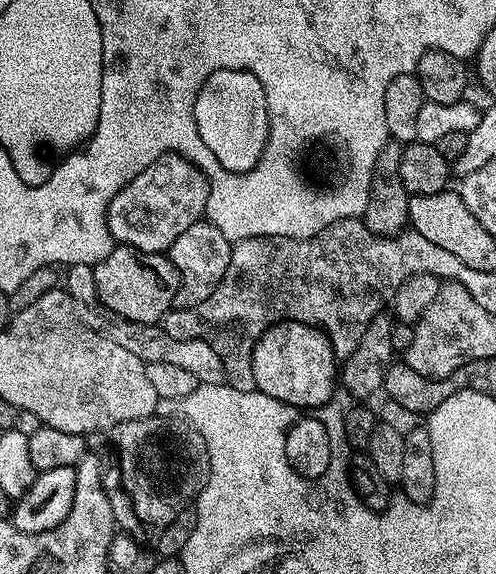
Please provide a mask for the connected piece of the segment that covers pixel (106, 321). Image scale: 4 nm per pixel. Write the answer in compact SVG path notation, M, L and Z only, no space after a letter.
M69 264L62 276L63 287L70 294L72 304L76 307L76 319L85 328L94 330L100 336L110 338L110 342L118 342L130 354L138 354L138 358L145 364L150 362L171 362L174 366L182 366L182 370L190 370L194 378L200 384L225 383L222 358L206 342L201 340L183 340L182 338L170 338L163 326L156 324L139 324L133 320L122 318L114 314L98 298L98 286L94 282L94 267L90 264Z

